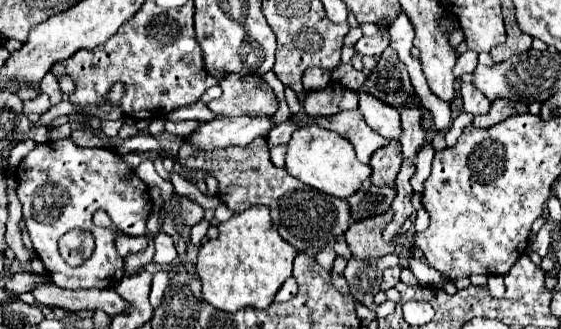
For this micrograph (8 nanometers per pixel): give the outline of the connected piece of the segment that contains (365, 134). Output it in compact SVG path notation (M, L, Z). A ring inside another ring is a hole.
M355 109L355 111L343 111L343 113L337 113L335 117L319 117L315 119L317 125L329 129L329 131L335 131L337 135L345 137L353 147L355 147L355 153L357 153L357 159L361 163L369 163L371 155L389 145L389 141L385 137L379 137L379 133L375 133L363 119L361 111Z

